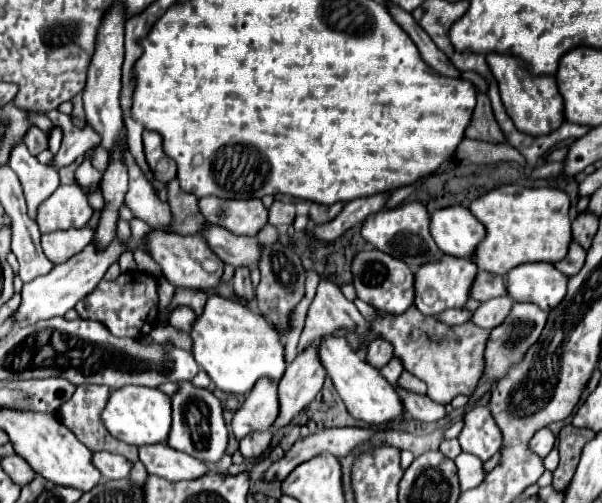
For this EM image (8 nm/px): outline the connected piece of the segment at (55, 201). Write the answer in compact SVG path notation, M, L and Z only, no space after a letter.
M61 185L49 195L37 211L37 225L41 233L53 233L61 229L81 229L93 217L93 207L77 185Z

